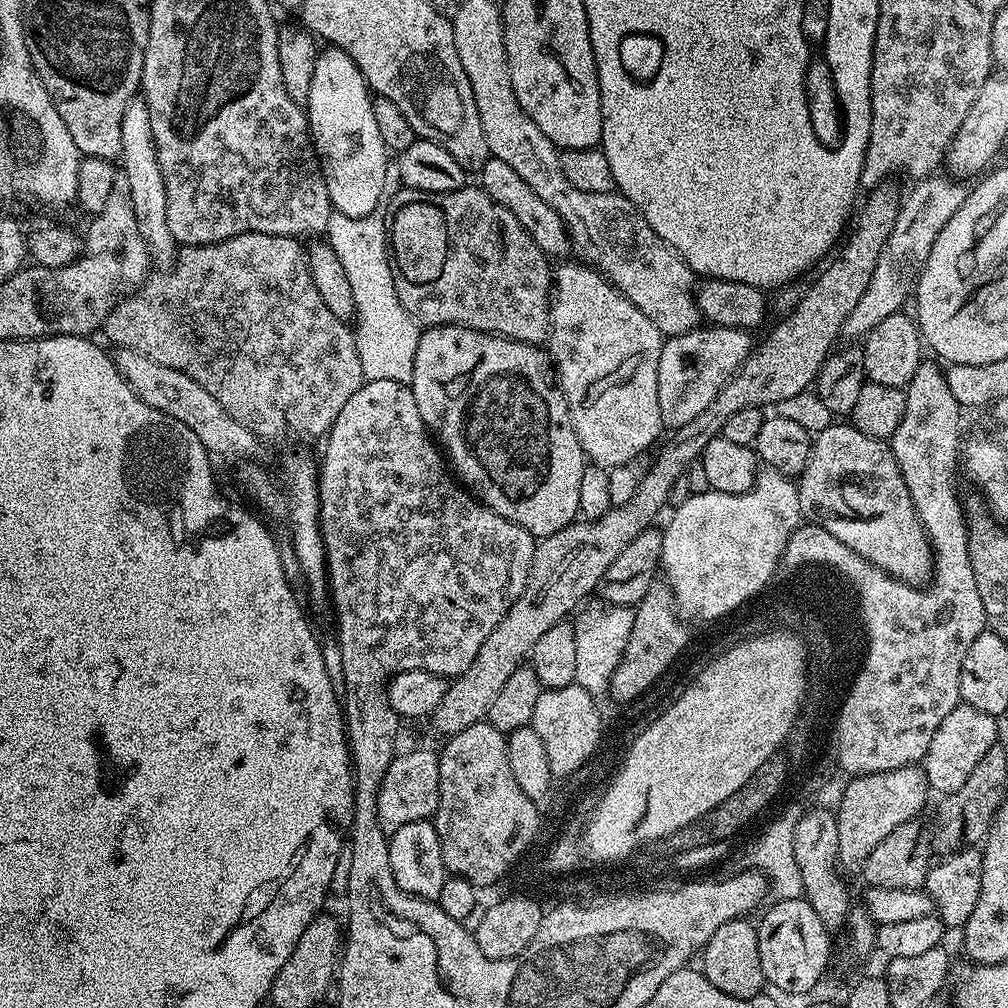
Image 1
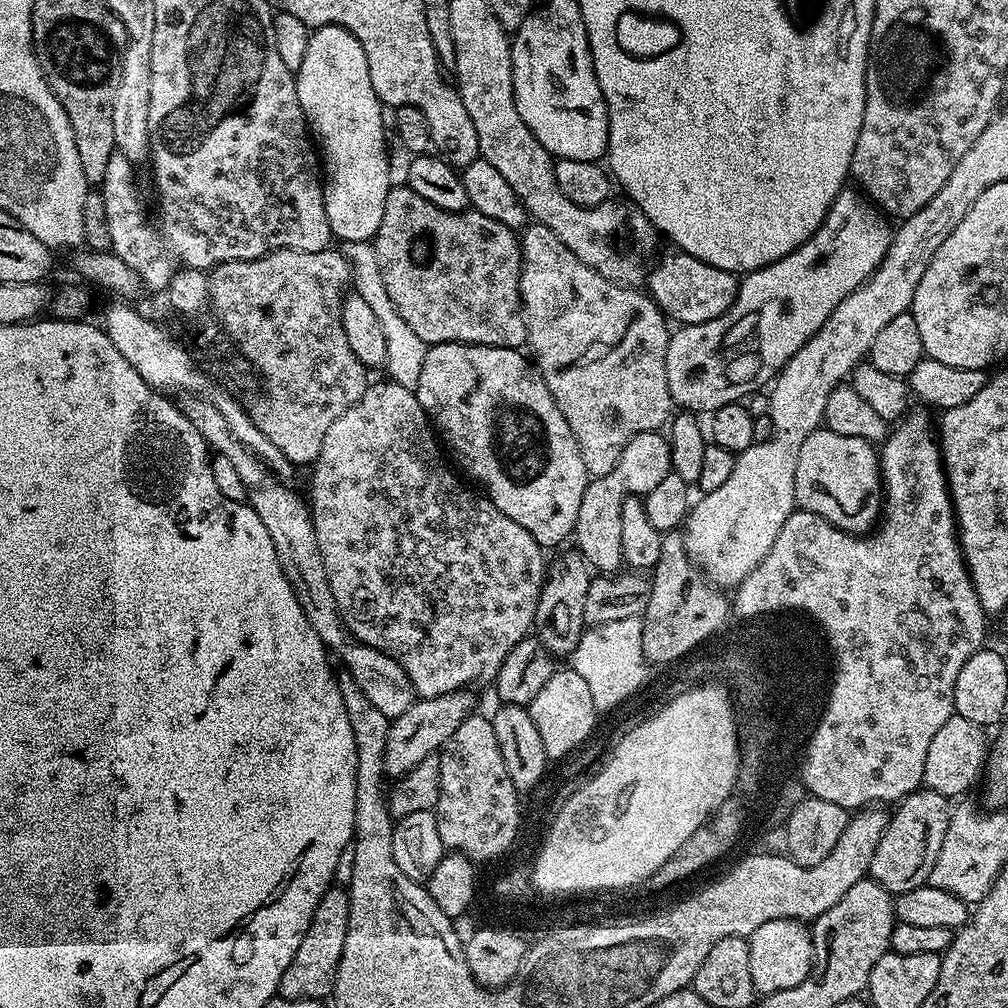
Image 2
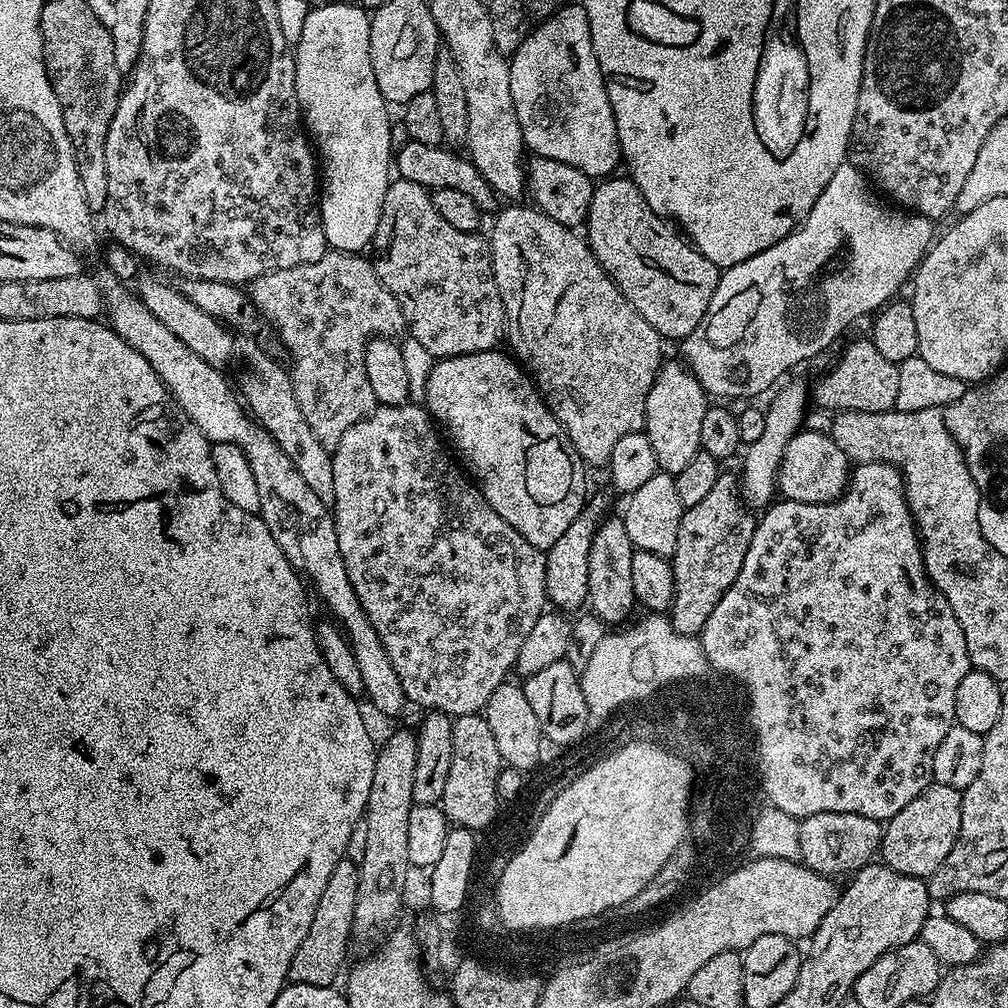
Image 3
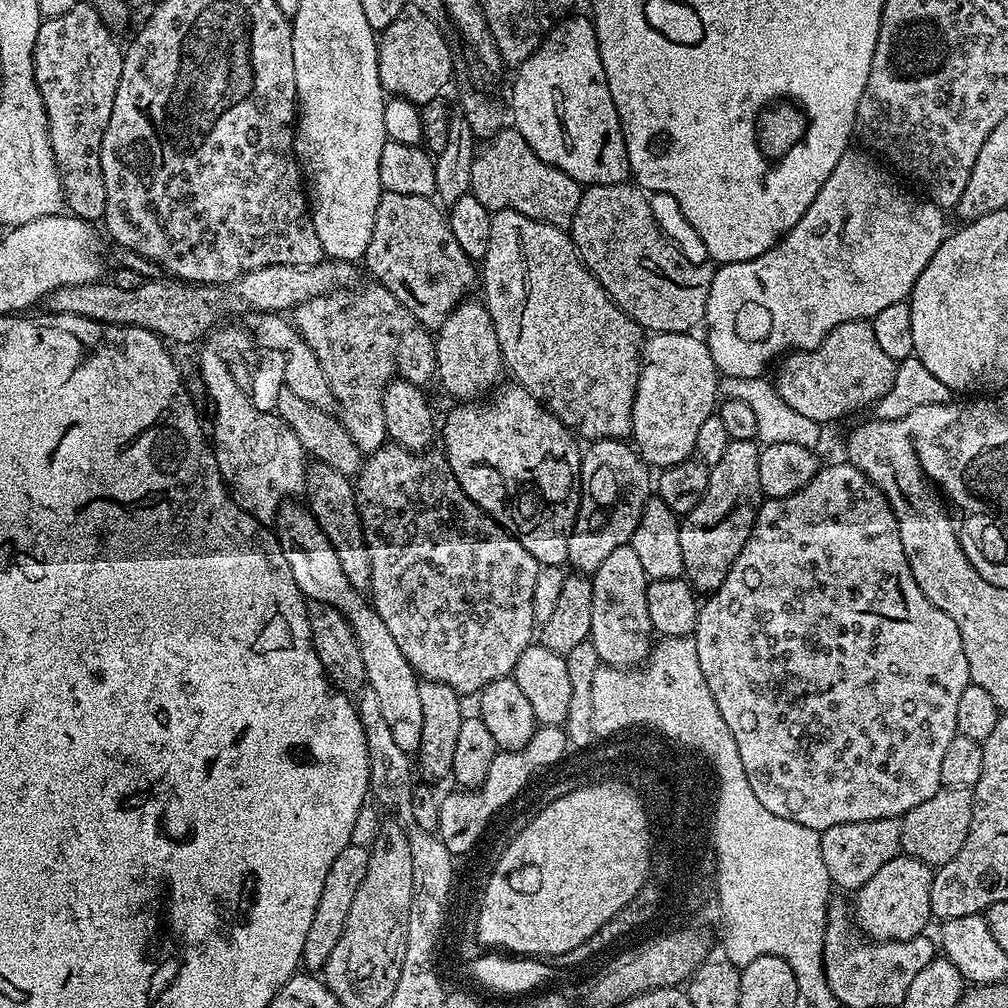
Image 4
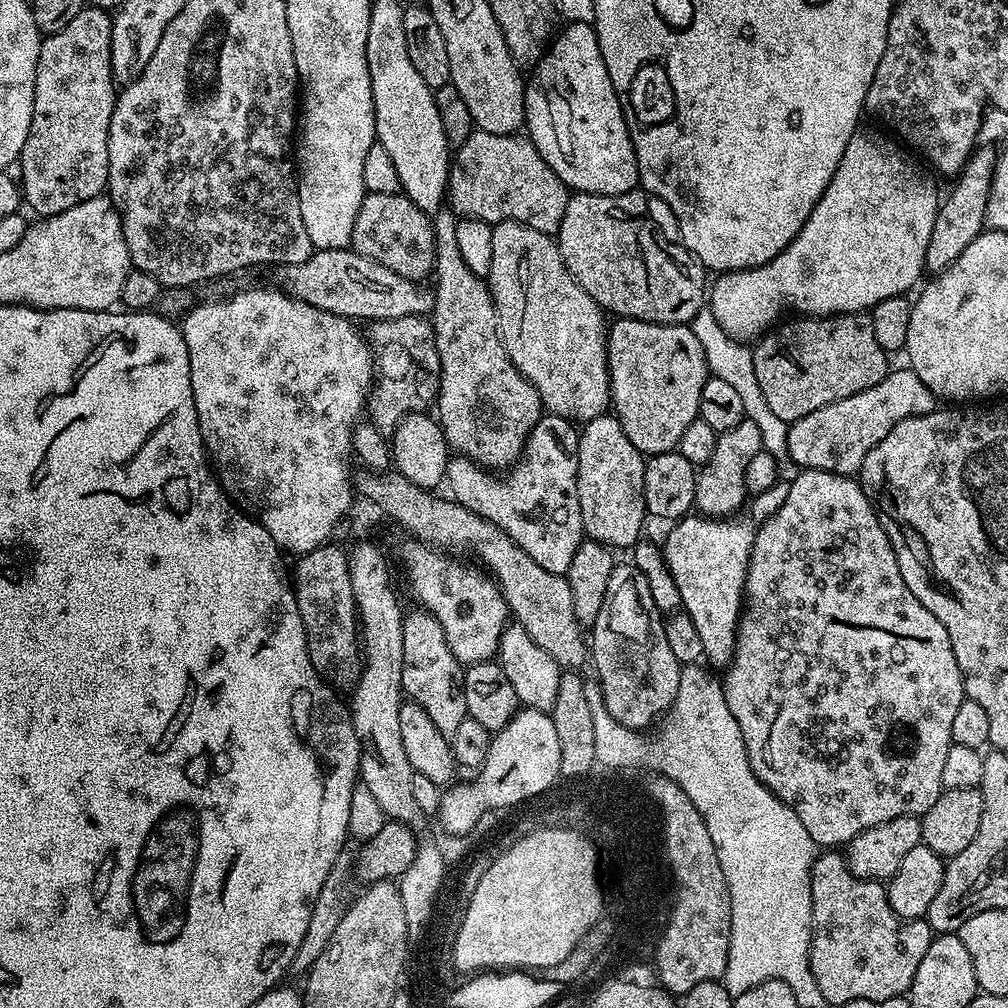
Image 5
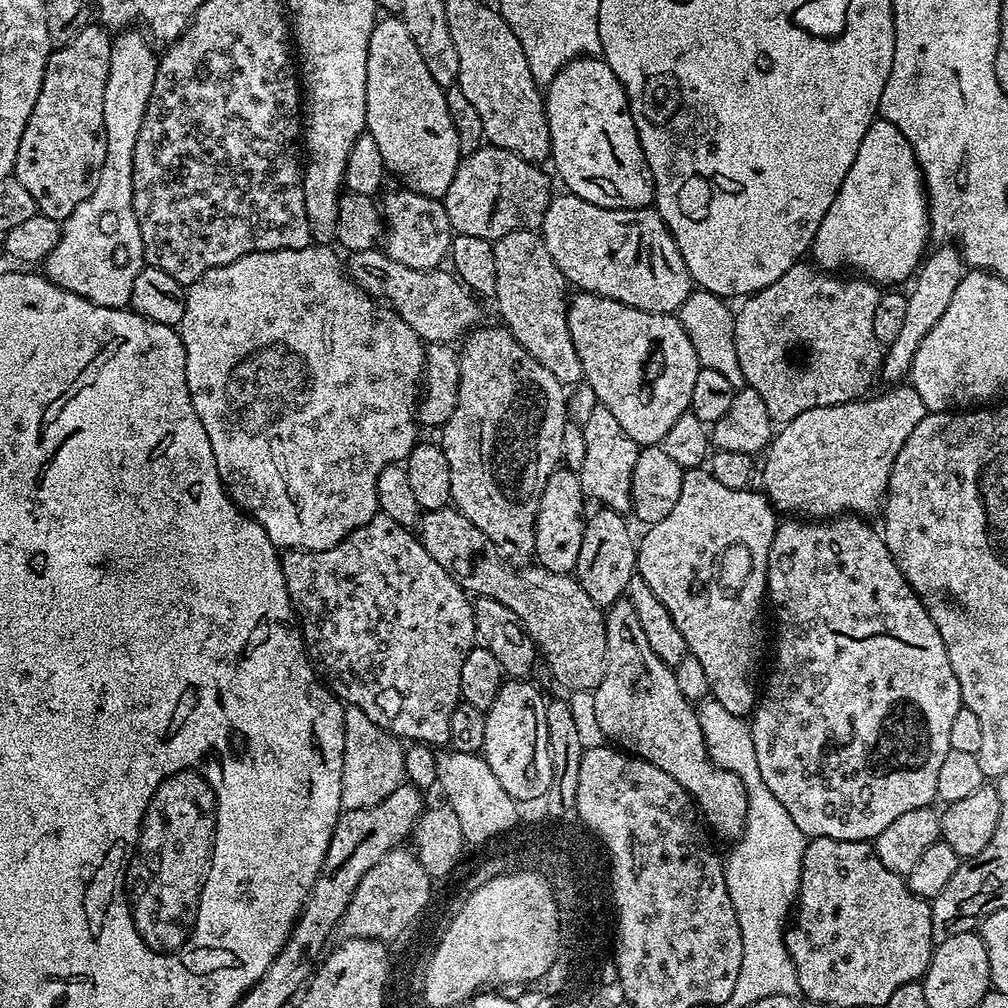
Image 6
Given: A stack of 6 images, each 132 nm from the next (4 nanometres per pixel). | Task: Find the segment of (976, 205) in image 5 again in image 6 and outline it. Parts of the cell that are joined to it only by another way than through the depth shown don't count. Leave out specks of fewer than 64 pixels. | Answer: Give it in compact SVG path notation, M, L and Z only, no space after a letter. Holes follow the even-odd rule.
M936 246L925 255L921 265L914 273L914 279L910 287L912 292L907 293L906 319L902 325L898 338L894 338L892 344L887 345L882 361L883 379L900 382L912 371L914 354L918 354L918 346L922 346L922 338L934 330L938 318L946 312L946 306L950 306L950 298L954 298L954 290L958 290L958 282L962 282L966 265L964 258L960 254L960 249L955 246Z

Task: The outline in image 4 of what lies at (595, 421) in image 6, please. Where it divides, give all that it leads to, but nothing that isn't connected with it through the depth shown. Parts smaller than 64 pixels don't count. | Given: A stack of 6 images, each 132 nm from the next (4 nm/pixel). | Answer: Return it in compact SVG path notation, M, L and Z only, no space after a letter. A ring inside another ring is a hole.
M594 440L587 447L580 461L580 505L570 534L567 559L580 574L596 572L613 550L631 541L650 497L649 465L631 443Z

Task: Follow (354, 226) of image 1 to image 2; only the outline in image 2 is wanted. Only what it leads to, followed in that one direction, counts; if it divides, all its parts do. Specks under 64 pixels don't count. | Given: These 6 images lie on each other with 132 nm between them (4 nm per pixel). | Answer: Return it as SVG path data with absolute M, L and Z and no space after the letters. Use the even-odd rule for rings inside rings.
M368 242L345 243L342 251L352 270L351 283L354 285L354 290L370 305L370 310L374 310L374 315L378 318L378 326L382 326L382 335L386 338L386 358L388 359L386 372L392 375L389 376L391 383L415 389L418 374L422 374L422 362L426 358L428 348L422 342L422 338L418 338L418 334L414 334L414 330L410 330L410 326L406 326L402 314L398 314L394 302L390 302L390 294L386 294L386 286L382 282L382 274L378 270L375 247Z

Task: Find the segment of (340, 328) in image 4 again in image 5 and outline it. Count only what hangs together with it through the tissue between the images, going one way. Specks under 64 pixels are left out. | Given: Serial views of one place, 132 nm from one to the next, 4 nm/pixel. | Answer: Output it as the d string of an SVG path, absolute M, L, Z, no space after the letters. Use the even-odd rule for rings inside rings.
M407 316L371 321L366 328L366 339L374 357L374 387L366 405L366 416L383 436L391 437L403 416L425 411L440 395L436 335L425 317Z

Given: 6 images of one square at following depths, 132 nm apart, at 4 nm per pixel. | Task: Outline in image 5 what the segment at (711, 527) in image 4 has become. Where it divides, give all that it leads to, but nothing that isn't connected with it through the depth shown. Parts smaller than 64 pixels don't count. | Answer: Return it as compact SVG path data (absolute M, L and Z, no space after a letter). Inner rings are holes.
M744 419L734 426L734 430L719 433L714 446L714 455L696 473L695 511L709 518L728 518L745 507L749 495L746 486L746 466L754 454L762 451L762 434L754 422ZM745 496L745 500L744 500Z

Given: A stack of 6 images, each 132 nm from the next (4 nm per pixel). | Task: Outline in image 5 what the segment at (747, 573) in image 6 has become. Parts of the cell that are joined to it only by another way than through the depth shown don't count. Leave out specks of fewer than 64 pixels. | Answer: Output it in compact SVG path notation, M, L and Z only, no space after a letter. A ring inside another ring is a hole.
M777 482L765 492L755 493L750 500L753 517L736 514L731 518L716 519L689 514L669 527L672 529L662 543L664 561L674 578L674 586L678 586L682 610L690 622L694 622L698 638L702 638L704 660L712 663L713 669L727 669L728 663L732 661L736 627L742 611L744 583L758 522L772 516L778 506L786 502L787 493L788 484L784 482Z

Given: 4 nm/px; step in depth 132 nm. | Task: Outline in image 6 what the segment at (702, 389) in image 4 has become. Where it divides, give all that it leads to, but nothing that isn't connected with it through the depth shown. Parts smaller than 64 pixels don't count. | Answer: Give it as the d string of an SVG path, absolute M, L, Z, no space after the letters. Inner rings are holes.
M577 291L569 299L568 325L570 326L570 338L574 342L574 350L578 350L578 362L582 362L582 370L584 371L583 383L585 385L588 383L589 390L596 395L595 403L601 408L610 410L610 414L614 414L614 418L618 421L618 426L622 426L622 430L626 430L626 434L630 434L630 438L637 446L656 446L663 442L666 438L666 430L670 430L670 426L674 426L674 422L678 422L678 418L682 418L682 414L691 409L694 382L698 379L698 374L701 370L700 357L697 356L694 346L686 334L684 325L680 323L675 315L666 312L654 314L646 310L634 310L634 306L626 306L622 302L614 302L610 298L602 298L593 292L582 291Z

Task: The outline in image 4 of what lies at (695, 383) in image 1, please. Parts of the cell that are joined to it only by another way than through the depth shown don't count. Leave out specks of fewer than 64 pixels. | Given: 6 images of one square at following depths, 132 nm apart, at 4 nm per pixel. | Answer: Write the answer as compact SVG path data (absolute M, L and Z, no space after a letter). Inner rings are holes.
M849 150L838 158L838 166L826 178L826 186L810 202L810 210L766 254L716 268L703 323L706 328L708 324L706 343L717 373L743 380L763 377L764 367L772 359L793 350L816 348L842 322L871 321L878 310L911 297L918 274L926 270L930 258L942 246L946 212L923 198L912 200L895 180L897 177L875 155L864 152Z

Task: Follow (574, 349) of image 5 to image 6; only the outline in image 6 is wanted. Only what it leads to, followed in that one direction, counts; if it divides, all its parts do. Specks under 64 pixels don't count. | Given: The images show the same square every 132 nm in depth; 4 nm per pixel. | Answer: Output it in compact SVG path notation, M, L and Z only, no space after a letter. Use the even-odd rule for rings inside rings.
M521 230L519 232L508 232L492 245L494 250L494 262L498 266L498 282L496 283L496 294L494 303L500 311L503 327L508 329L513 336L532 357L554 378L558 378L561 384L571 386L580 384L584 371L582 362L578 362L578 350L574 350L574 342L570 338L570 326L568 325L568 302L570 299L569 289L563 274L554 266L554 258L550 258L550 250L546 250L543 235L532 230Z

